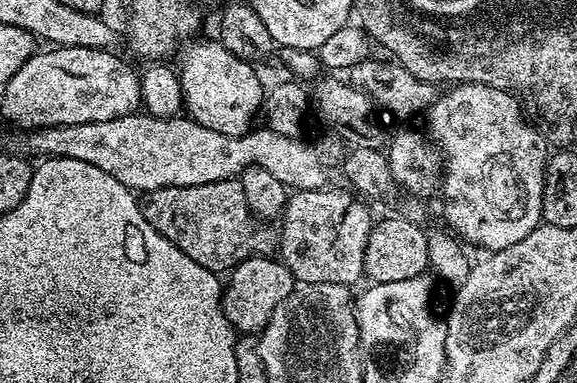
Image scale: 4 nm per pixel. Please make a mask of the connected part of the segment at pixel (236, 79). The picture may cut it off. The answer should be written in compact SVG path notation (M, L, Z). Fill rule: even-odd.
M194 40L182 54L182 63L176 66L179 83L182 86L184 110L194 121L220 132L224 136L244 136L255 125L254 117L259 117L264 106L264 85L251 63L240 60L240 56L232 56L228 48L224 48L217 40L198 42Z

